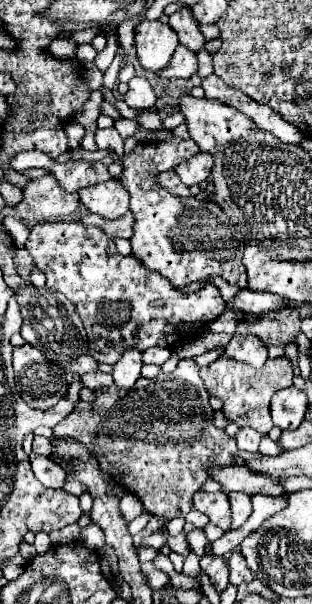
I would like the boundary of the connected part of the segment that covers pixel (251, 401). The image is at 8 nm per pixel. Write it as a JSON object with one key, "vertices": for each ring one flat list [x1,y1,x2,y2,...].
{"vertices":[[221,356,219,360,201,368,201,378,205,382,207,392,223,400,223,412,231,422,239,426,249,426,261,434,269,434,269,430,273,428,271,414,269,414,271,396,281,388,293,386,293,368,287,358,267,360,261,370,255,370,243,362]]}

